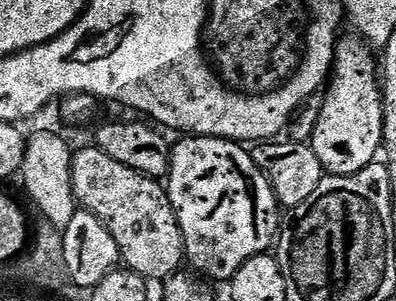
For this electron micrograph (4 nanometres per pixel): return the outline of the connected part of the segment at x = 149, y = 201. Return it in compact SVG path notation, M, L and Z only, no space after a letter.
M88 144L72 157L72 195L83 209L89 210L114 236L123 265L145 280L165 280L185 265L184 241L168 191L157 179L110 160L106 152Z

